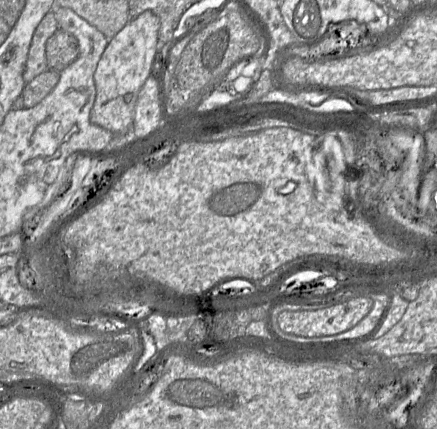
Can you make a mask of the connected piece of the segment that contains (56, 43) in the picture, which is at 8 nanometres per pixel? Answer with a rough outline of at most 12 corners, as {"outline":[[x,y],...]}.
{"outline":[[59,28],[47,40],[48,69],[61,72],[78,57],[78,41]]}

